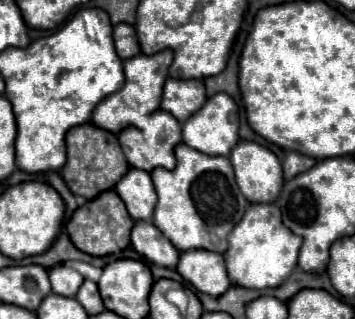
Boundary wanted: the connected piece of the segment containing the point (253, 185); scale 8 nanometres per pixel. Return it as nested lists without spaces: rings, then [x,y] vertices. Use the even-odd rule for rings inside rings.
[[[238,141],[230,153],[240,191],[250,203],[276,201],[282,185],[282,165],[278,157],[264,145],[254,141]]]

